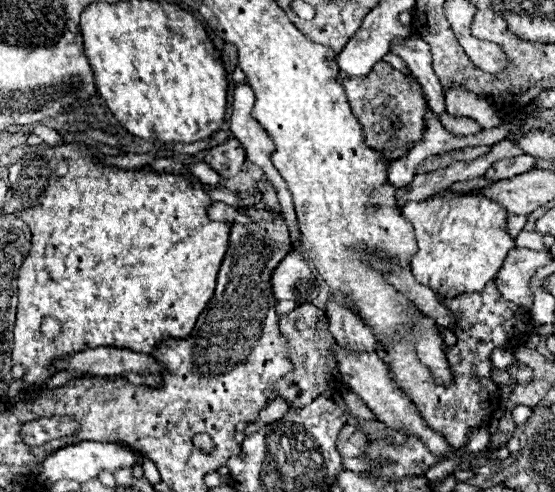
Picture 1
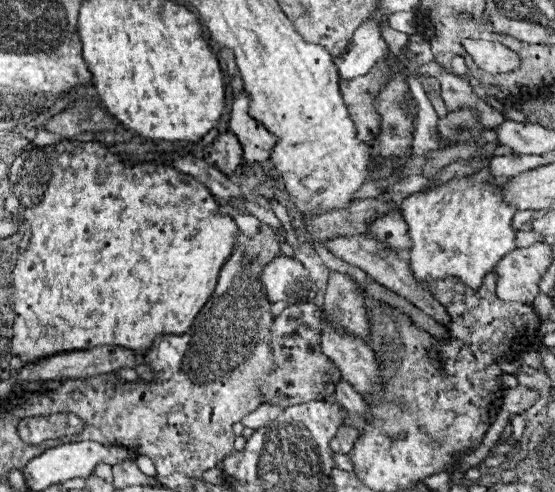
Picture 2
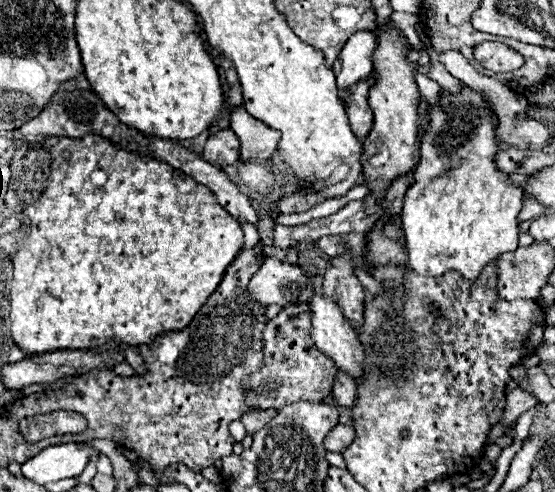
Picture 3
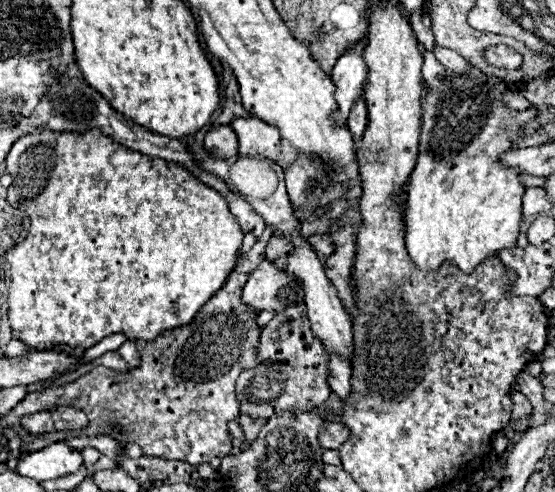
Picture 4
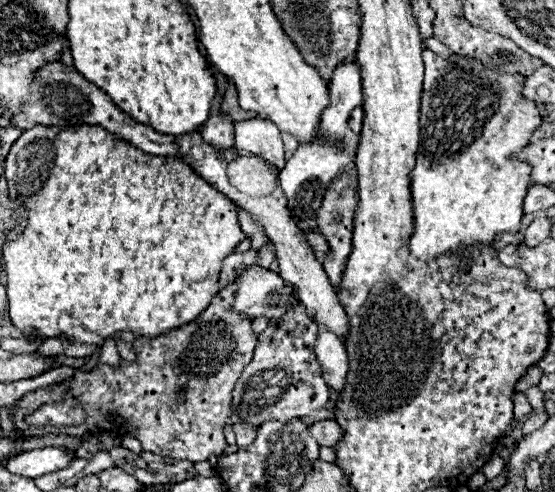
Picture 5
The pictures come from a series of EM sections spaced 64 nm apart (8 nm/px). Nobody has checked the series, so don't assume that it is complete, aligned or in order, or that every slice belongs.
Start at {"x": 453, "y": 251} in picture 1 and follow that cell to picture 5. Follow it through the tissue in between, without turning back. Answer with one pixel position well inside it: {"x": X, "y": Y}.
{"x": 466, "y": 188}

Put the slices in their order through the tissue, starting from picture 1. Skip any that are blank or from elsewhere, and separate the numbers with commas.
1, 2, 3, 4, 5

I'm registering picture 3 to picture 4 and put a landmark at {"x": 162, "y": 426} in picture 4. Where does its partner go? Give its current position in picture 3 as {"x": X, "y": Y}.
{"x": 162, "y": 426}

